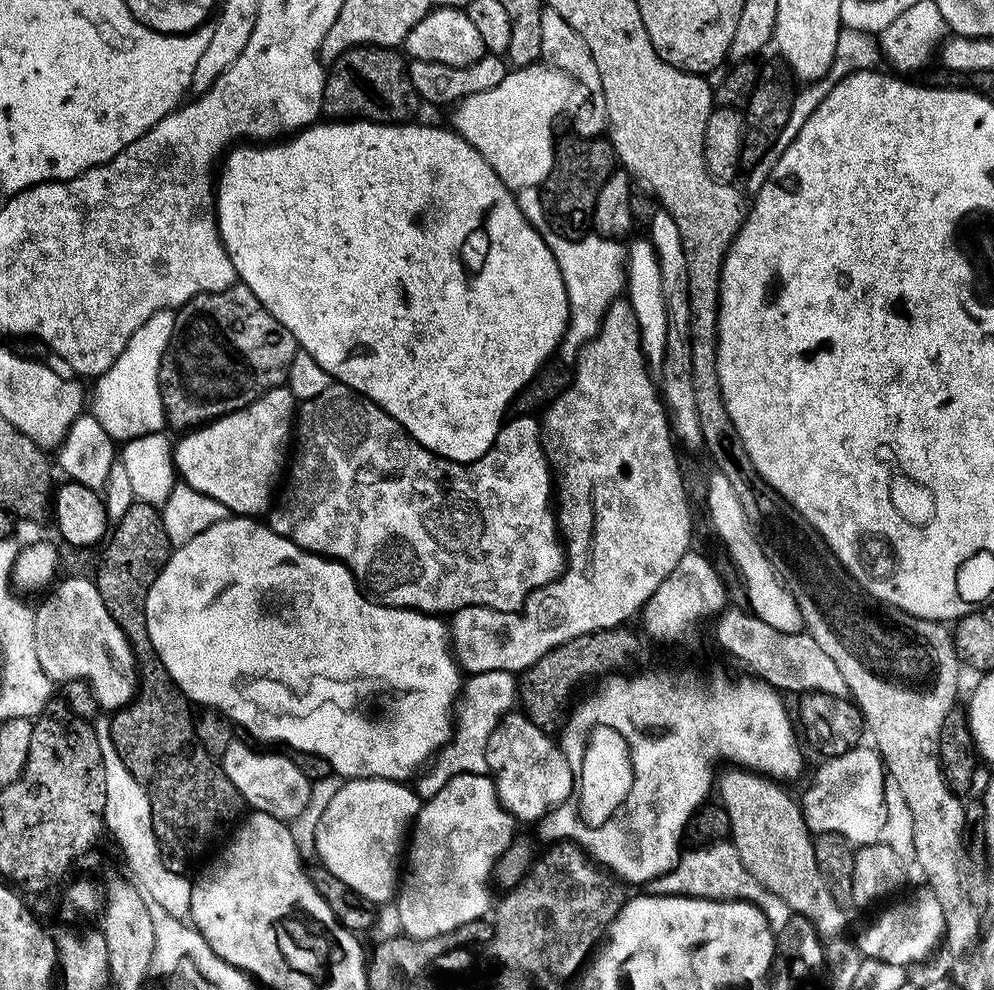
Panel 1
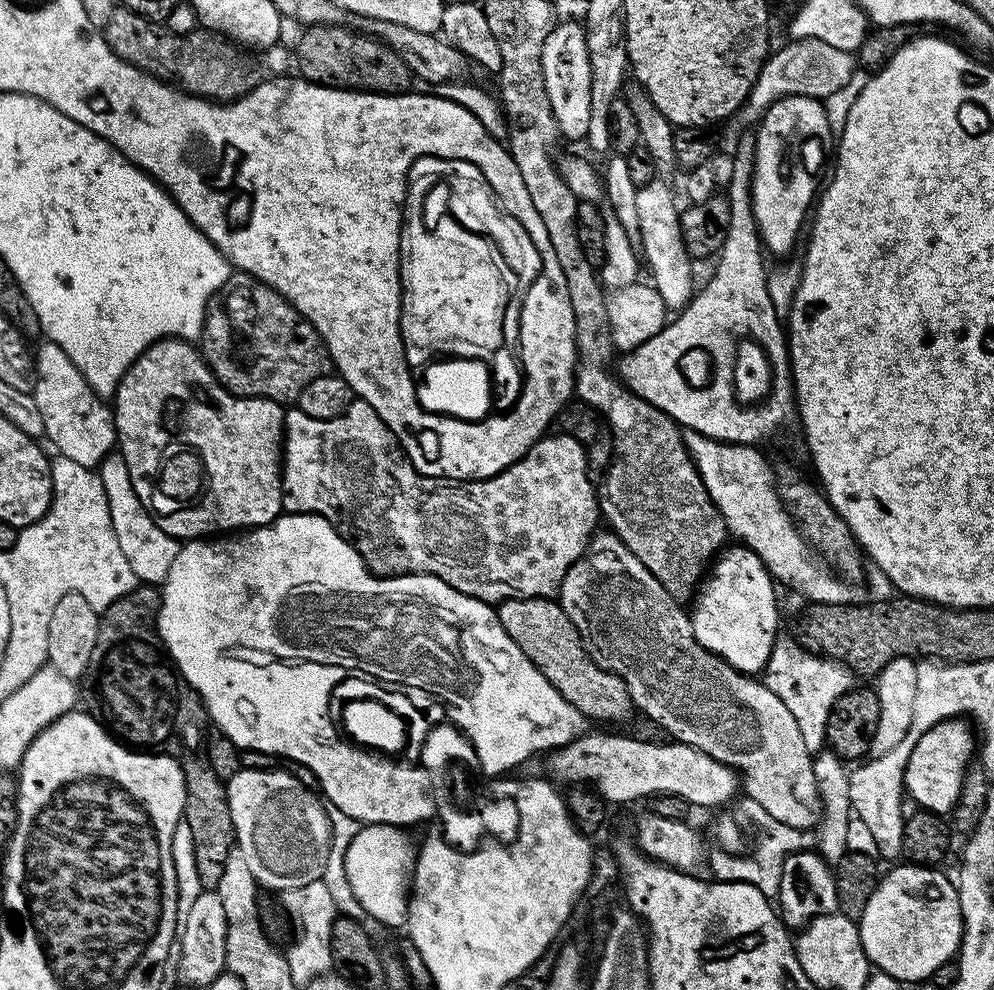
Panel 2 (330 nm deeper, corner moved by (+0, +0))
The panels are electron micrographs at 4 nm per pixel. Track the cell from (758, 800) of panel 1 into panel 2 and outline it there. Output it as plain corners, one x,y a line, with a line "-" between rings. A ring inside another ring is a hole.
522,598
506,600
498,608
500,620
506,634
518,642
522,654
540,668
540,673
548,679
582,715
589,721
624,720
634,712
634,701
626,686
614,674
602,670
586,654
580,644
580,635
574,630
570,618
561,612
560,605
552,598

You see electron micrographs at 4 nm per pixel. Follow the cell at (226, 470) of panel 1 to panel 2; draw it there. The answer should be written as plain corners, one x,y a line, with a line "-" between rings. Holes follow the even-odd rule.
169,338
158,340
140,355
126,370
116,387
116,395
111,397
112,421
116,424
116,442
118,454
126,464
134,494
142,506
152,513
156,525
166,534
181,542
197,538
208,538
213,534
228,534
233,530
251,530
271,524
281,515
282,494
282,445
284,443
285,409
276,400
267,400
261,396
236,396
227,392
217,381
216,376
204,363
203,356
189,341

